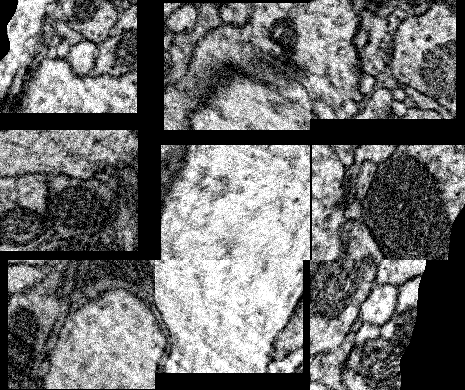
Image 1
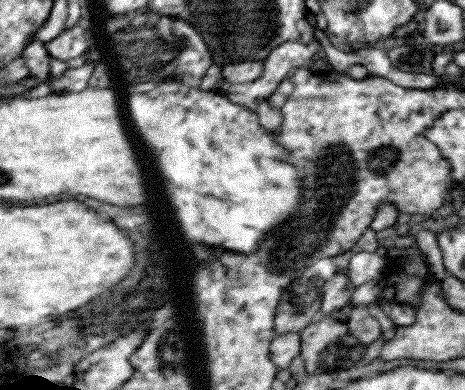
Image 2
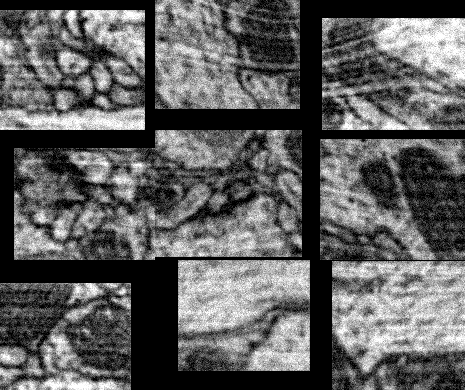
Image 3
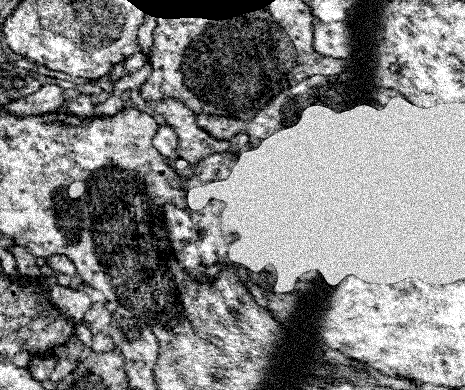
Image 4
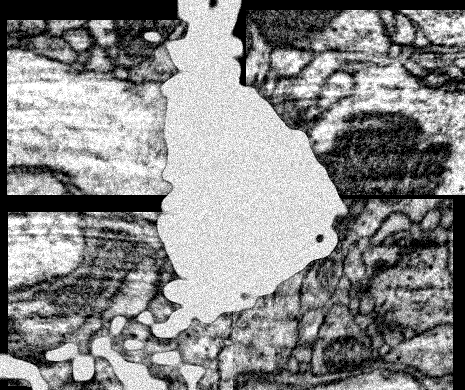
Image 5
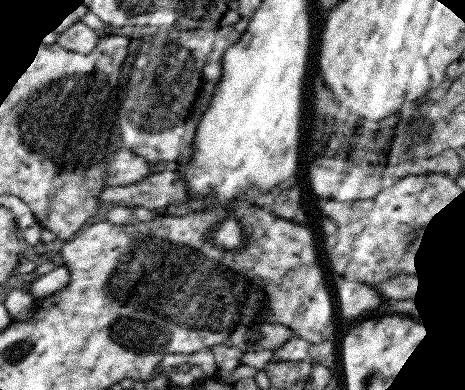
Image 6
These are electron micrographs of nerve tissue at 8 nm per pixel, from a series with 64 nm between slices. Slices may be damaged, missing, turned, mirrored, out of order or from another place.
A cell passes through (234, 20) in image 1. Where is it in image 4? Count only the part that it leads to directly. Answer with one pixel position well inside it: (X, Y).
(61, 265)

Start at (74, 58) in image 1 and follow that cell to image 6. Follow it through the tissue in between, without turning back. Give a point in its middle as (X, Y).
(297, 349)

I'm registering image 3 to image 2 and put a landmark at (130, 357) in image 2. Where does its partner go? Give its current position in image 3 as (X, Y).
(365, 125)

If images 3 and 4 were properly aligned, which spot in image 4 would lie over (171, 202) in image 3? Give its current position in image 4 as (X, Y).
(25, 95)

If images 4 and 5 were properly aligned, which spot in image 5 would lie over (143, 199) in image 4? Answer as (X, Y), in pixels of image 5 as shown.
(358, 147)

